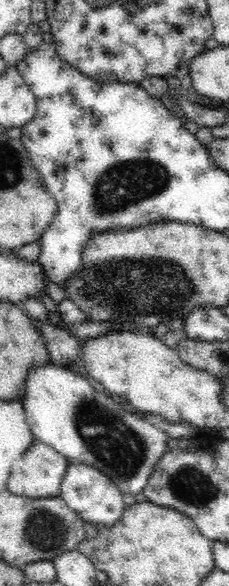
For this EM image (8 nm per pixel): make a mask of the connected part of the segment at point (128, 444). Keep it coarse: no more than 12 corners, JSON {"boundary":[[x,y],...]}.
{"boundary":[[53,361],[20,403],[36,440],[145,489],[171,437]]}

